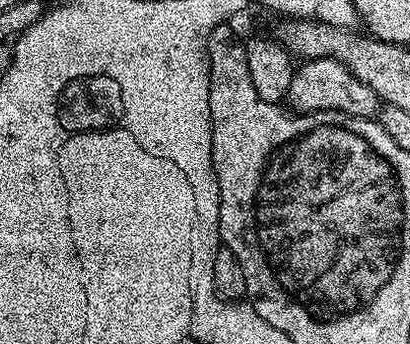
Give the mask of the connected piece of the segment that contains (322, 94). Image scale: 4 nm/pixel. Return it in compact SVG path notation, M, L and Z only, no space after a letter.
M310 58L301 61L292 71L286 102L293 111L302 114L337 110L355 118L376 118L382 106L375 92L366 88L366 84L362 84L362 80L358 80L358 76L350 72L350 68L333 58Z

